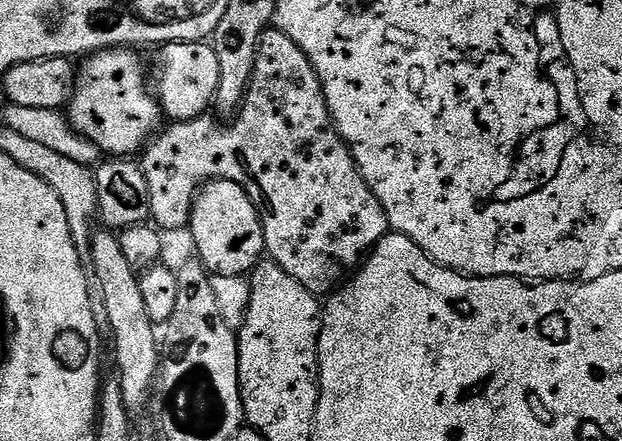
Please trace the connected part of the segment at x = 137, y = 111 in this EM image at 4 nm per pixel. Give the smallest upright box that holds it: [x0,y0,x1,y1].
[66,48,162,158]

